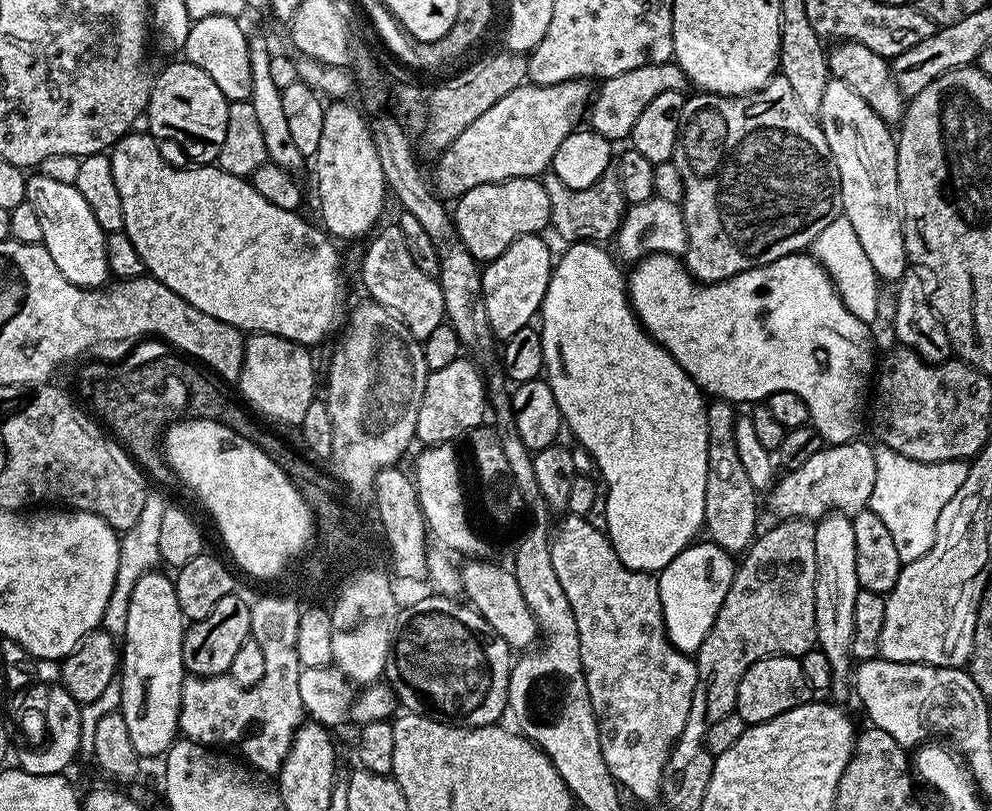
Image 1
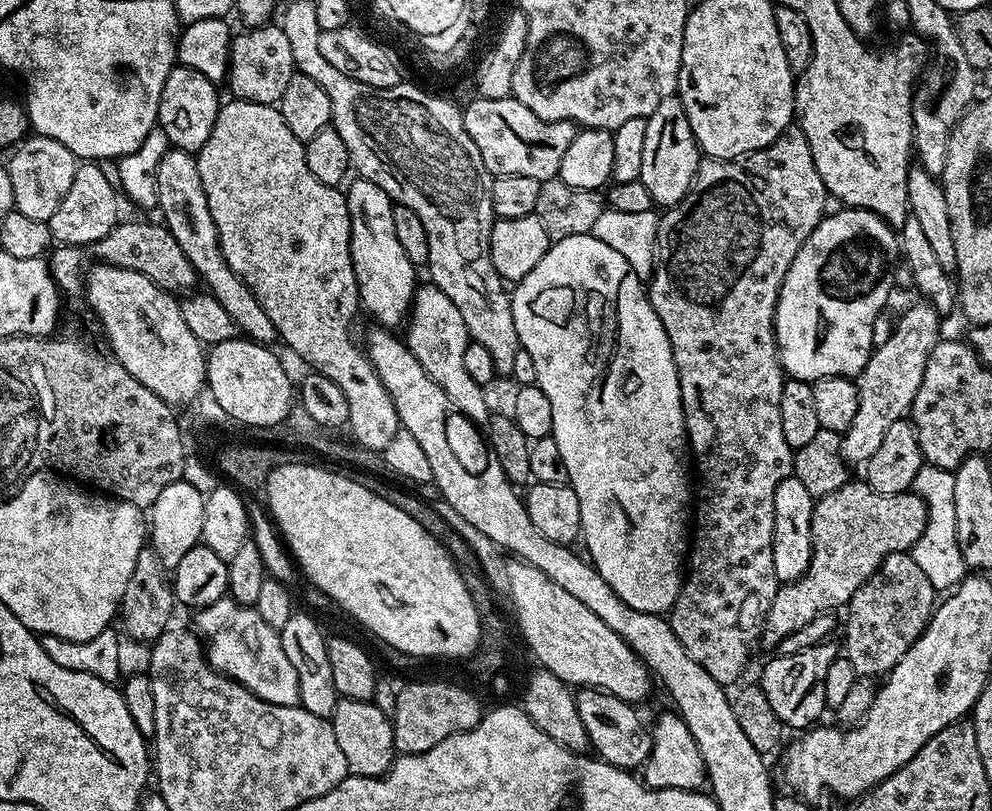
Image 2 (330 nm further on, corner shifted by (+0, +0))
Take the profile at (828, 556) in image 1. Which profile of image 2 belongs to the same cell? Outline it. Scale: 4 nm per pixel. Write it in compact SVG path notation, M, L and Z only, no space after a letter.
M927 302L919 303L910 305L898 316L890 339L883 346L872 349L872 356L856 380L858 411L854 414L854 422L850 422L840 437L842 454L849 466L863 465L874 458L886 430L890 430L894 422L905 419L912 411L914 394L918 394L918 386L922 386L922 374L926 370L930 350L934 350L942 338L941 313Z

